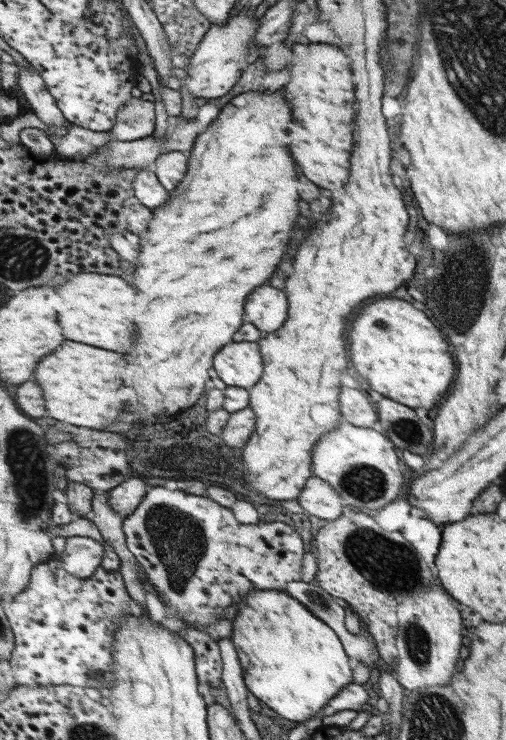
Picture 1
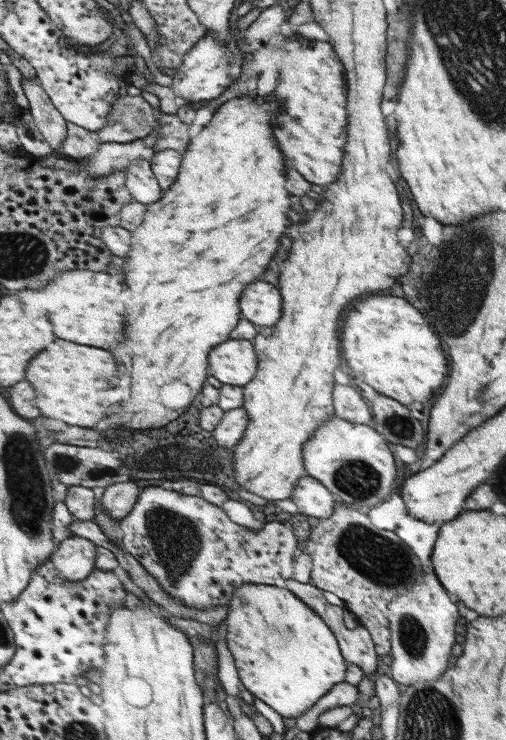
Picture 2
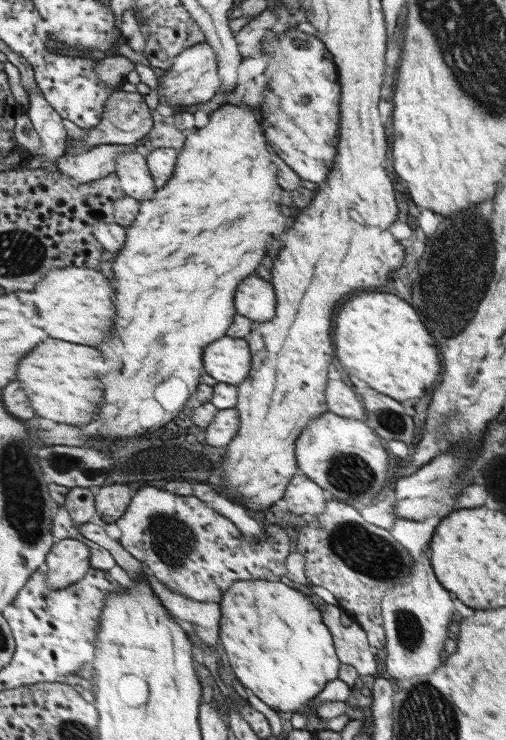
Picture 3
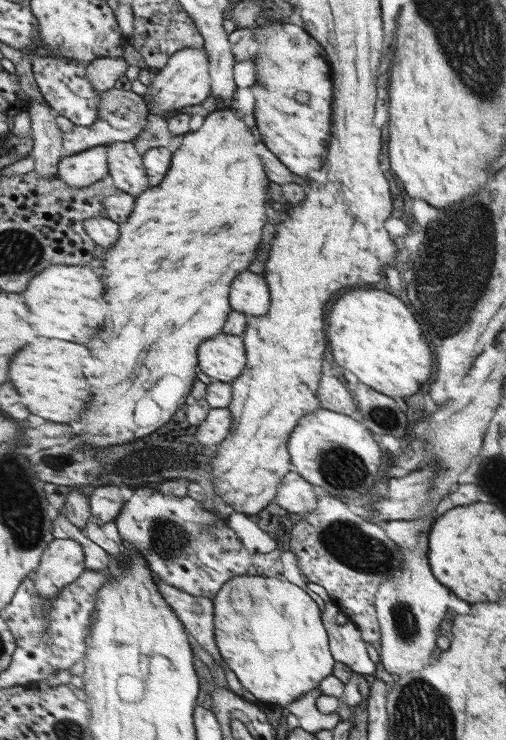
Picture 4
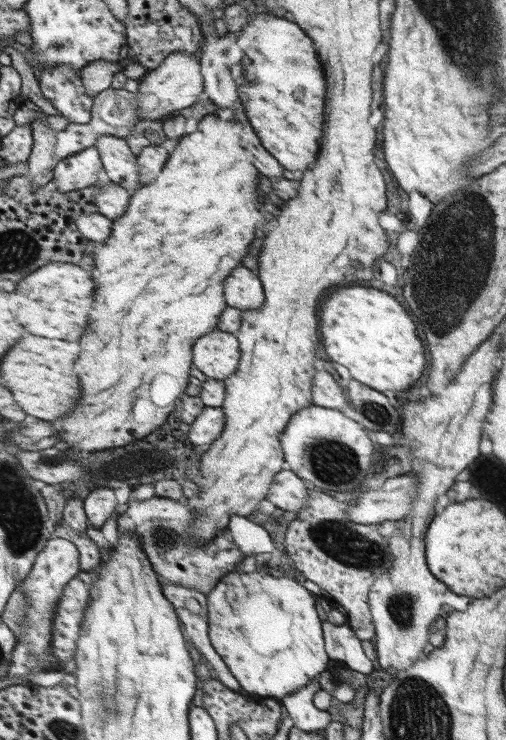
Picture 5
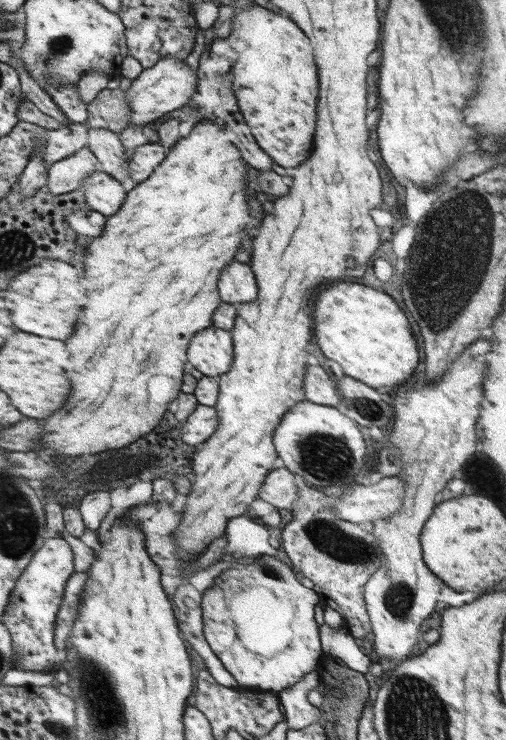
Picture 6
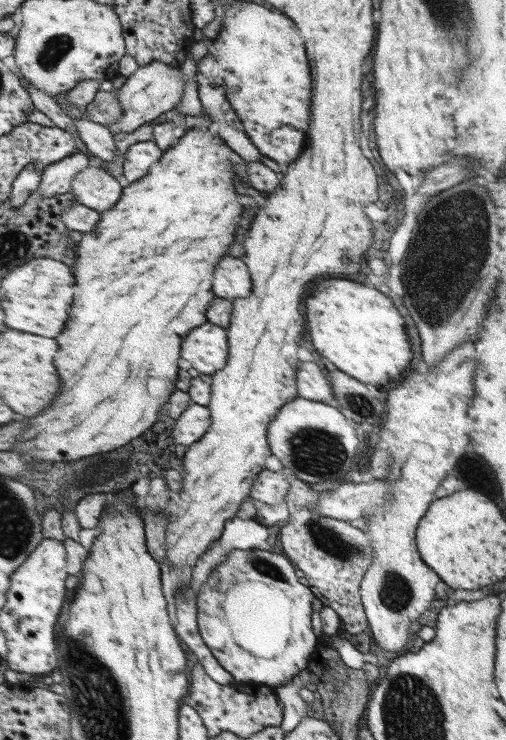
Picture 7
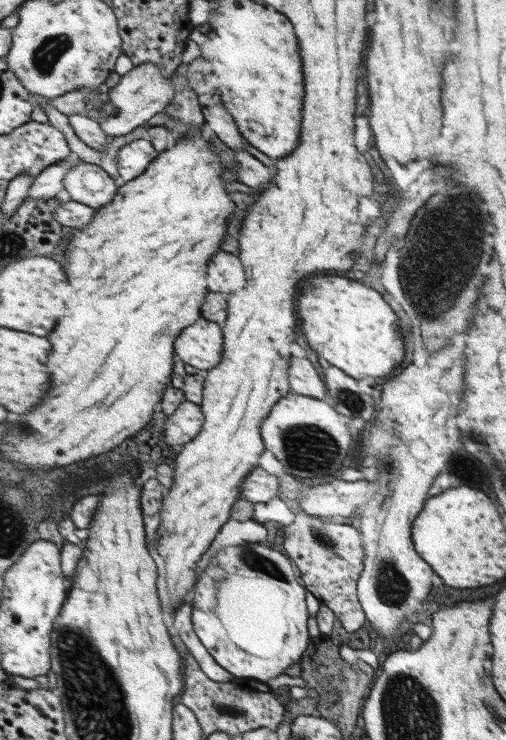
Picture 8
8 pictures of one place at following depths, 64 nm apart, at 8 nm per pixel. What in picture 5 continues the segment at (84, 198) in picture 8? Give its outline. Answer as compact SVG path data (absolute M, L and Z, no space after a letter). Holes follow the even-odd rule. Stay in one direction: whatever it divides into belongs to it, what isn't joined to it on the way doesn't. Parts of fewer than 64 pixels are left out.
M113 180L106 185L98 185L99 191L95 194L100 213L105 214L113 221L122 218L130 208L133 193Z

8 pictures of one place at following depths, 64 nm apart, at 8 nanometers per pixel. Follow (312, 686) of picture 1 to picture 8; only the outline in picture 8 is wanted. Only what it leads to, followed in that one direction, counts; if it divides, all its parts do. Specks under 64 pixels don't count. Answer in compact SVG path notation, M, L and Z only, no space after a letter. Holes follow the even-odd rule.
M249 542L246 546L231 546L213 557L213 562L200 576L190 596L190 602L195 607L195 627L208 650L224 668L238 678L256 678L257 681L270 682L286 674L290 666L300 664L302 658L308 656L306 652L311 651L312 614L308 606L308 591L298 582L290 556L275 550L272 545Z

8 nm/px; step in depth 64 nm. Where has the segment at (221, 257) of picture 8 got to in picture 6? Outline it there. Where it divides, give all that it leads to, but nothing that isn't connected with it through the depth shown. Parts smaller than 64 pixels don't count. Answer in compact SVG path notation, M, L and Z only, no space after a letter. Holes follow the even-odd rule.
M244 262L232 264L220 282L223 300L235 305L256 302L260 298L260 285L252 265Z

